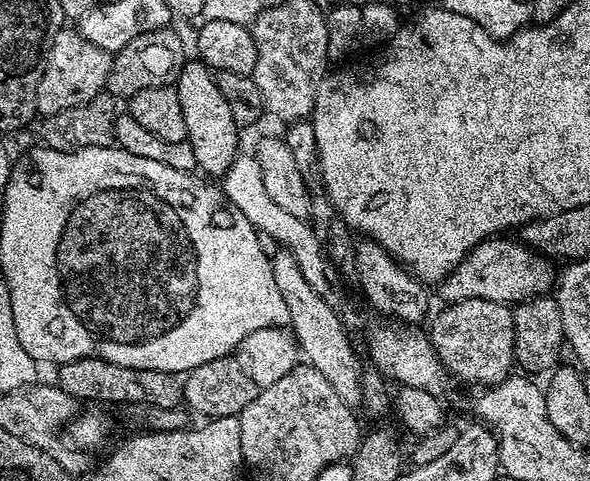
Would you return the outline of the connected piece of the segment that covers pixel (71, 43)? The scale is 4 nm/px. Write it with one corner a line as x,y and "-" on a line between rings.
64,26
53,38
53,46
47,51
47,61
43,63
41,82
37,82
37,102
35,103
36,113
40,117
61,114
61,110
73,110
73,106
81,106
89,102
89,98
97,98
100,92
104,91
111,69
112,53
101,50
89,38
85,38
74,27

